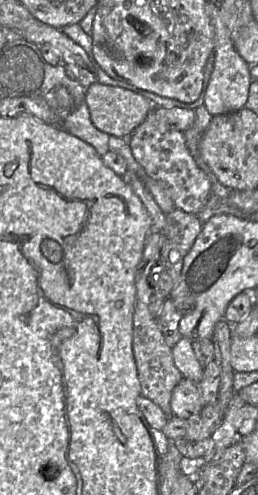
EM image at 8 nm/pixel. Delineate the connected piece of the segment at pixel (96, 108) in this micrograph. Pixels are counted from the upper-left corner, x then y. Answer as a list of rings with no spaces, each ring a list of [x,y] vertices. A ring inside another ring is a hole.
[[[94,83],[87,88],[85,100],[95,127],[118,138],[128,138],[155,108],[150,99],[132,90],[101,83]]]

